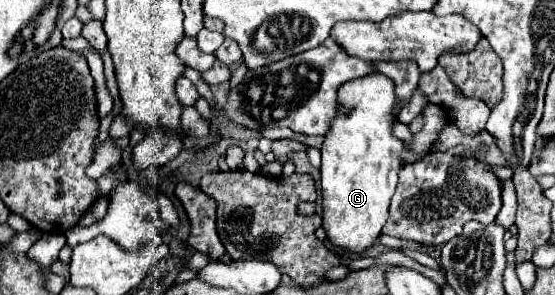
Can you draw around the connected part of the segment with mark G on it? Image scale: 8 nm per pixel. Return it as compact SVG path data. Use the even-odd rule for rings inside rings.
M379 73L351 79L337 91L335 117L321 147L323 227L333 245L345 251L363 253L381 235L387 221L387 209L397 187L403 167L401 153L405 149L405 141L393 135L397 123L395 105L393 81Z

